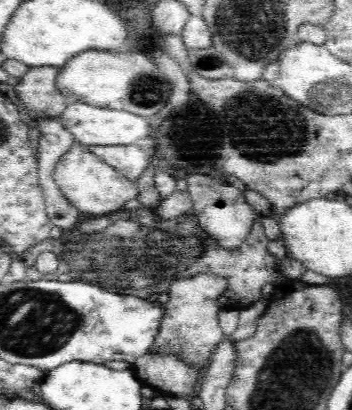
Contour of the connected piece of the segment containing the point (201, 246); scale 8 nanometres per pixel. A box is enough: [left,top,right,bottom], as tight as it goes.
[18,207,285,311]

